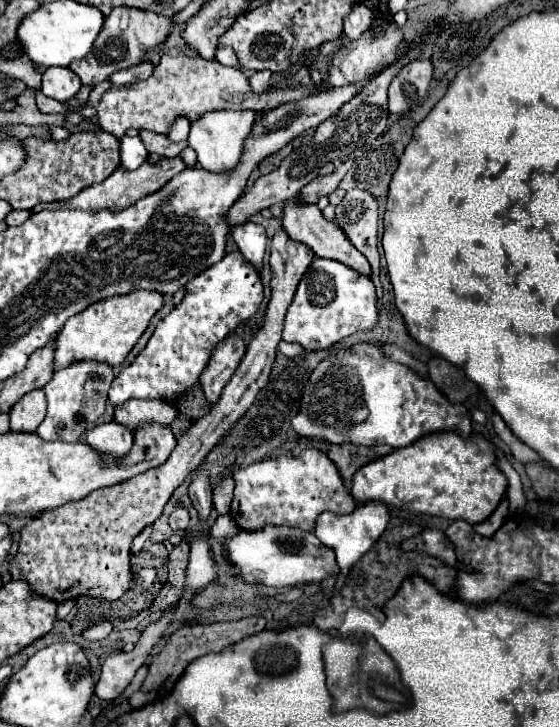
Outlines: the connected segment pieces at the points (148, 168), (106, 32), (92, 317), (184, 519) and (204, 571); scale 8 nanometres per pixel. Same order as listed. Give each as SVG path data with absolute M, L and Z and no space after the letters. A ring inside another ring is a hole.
M163 157L157 165L143 163L135 171L127 171L123 167L117 167L103 183L91 185L89 189L83 189L81 193L77 193L73 199L63 201L63 207L67 207L67 209L85 209L85 211L101 211L101 209L113 209L115 211L115 209L125 209L131 203L135 203L137 199L141 199L145 195L151 195L157 189L161 189L177 171L183 171L183 169L185 169L185 163L179 157L173 157L173 159Z
M115 7L111 15L105 17L101 33L97 35L97 43L93 43L93 51L85 55L85 59L71 63L69 69L75 75L79 75L83 85L99 85L101 81L109 79L113 71L137 65L151 47L167 39L169 27L171 27L171 19L165 19L161 15L139 11L139 9L129 9L129 7ZM125 11L127 11L127 19L125 19Z
M133 291L129 295L117 295L113 299L105 299L89 305L85 311L71 317L57 335L55 369L69 367L73 361L81 361L81 359L121 365L127 353L135 347L139 337L145 333L151 317L163 307L163 303L165 303L163 295L157 295L153 291Z
M177 507L171 515L169 515L169 525L173 531L185 531L185 527L189 525L189 511L183 507Z
M207 535L195 539L189 549L189 567L187 567L187 585L205 587L215 579L215 563L209 555Z

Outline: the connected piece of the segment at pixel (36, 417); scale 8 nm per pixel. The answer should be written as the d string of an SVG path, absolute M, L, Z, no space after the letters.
M43 389L29 391L11 407L11 431L37 431L45 419L45 393Z

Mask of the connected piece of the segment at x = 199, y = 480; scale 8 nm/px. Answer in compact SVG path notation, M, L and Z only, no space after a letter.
M199 471L193 483L189 485L189 499L193 507L197 509L197 513L201 513L201 517L207 517L211 513L213 509L211 485L209 485L209 475L205 475L205 471Z

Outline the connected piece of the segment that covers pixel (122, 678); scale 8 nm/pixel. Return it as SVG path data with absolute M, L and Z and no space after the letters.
M173 613L165 615L163 619L151 623L143 631L143 635L141 635L141 639L139 639L139 643L135 645L133 651L129 651L129 653L121 651L117 657L109 655L103 661L101 675L99 675L99 681L95 685L95 695L101 701L115 701L127 689L127 685L131 683L135 671L147 659L151 647L163 639L163 635L169 631L173 621L175 621Z

